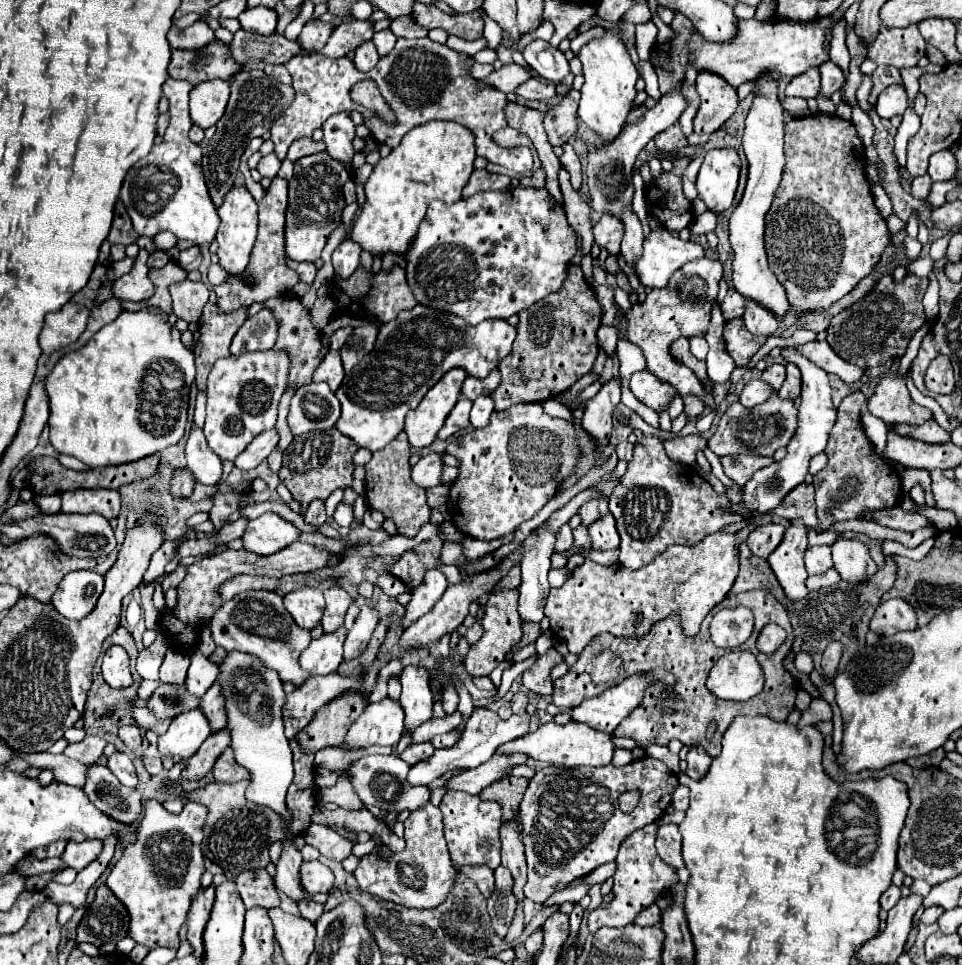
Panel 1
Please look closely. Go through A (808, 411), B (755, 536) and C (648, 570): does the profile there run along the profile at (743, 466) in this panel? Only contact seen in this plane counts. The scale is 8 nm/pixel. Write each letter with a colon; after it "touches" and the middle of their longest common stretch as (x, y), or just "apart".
A: touches (756, 471)
B: apart
C: apart

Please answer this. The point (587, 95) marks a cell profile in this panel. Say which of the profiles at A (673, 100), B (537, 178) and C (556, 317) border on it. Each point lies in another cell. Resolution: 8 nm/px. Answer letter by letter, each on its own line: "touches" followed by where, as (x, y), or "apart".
A: touches (615, 137)
B: apart
C: apart

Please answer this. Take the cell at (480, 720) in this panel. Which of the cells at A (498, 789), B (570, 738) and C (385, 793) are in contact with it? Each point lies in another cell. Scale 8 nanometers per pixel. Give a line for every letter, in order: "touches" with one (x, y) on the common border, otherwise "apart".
A: apart
B: touches (511, 741)
C: touches (409, 781)

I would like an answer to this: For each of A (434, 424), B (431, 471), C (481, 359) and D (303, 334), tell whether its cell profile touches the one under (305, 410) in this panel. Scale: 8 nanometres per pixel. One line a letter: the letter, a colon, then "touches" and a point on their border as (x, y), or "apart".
A: apart
B: apart
C: touches (340, 408)
D: touches (303, 385)

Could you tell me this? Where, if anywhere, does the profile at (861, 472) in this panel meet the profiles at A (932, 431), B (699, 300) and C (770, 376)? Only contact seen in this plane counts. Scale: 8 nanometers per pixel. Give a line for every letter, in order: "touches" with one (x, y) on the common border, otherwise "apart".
A: apart
B: apart
C: apart

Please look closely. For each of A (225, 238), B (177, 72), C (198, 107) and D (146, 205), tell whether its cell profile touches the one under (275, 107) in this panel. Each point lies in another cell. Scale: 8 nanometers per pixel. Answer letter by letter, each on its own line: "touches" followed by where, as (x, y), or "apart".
A: touches (225, 195)
B: touches (236, 74)
C: touches (226, 104)
D: touches (206, 184)

